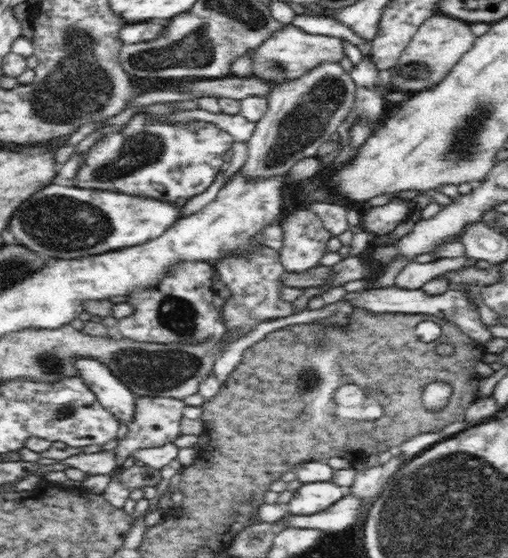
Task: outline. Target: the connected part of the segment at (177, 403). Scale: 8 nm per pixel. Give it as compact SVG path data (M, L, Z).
M143 396L136 398L135 413L133 419L126 425L125 437L118 441L114 449L115 462L119 466L138 449L150 447L161 447L165 443L174 442L179 437L179 423L183 419L185 403L180 399L173 399L167 396L151 397Z

